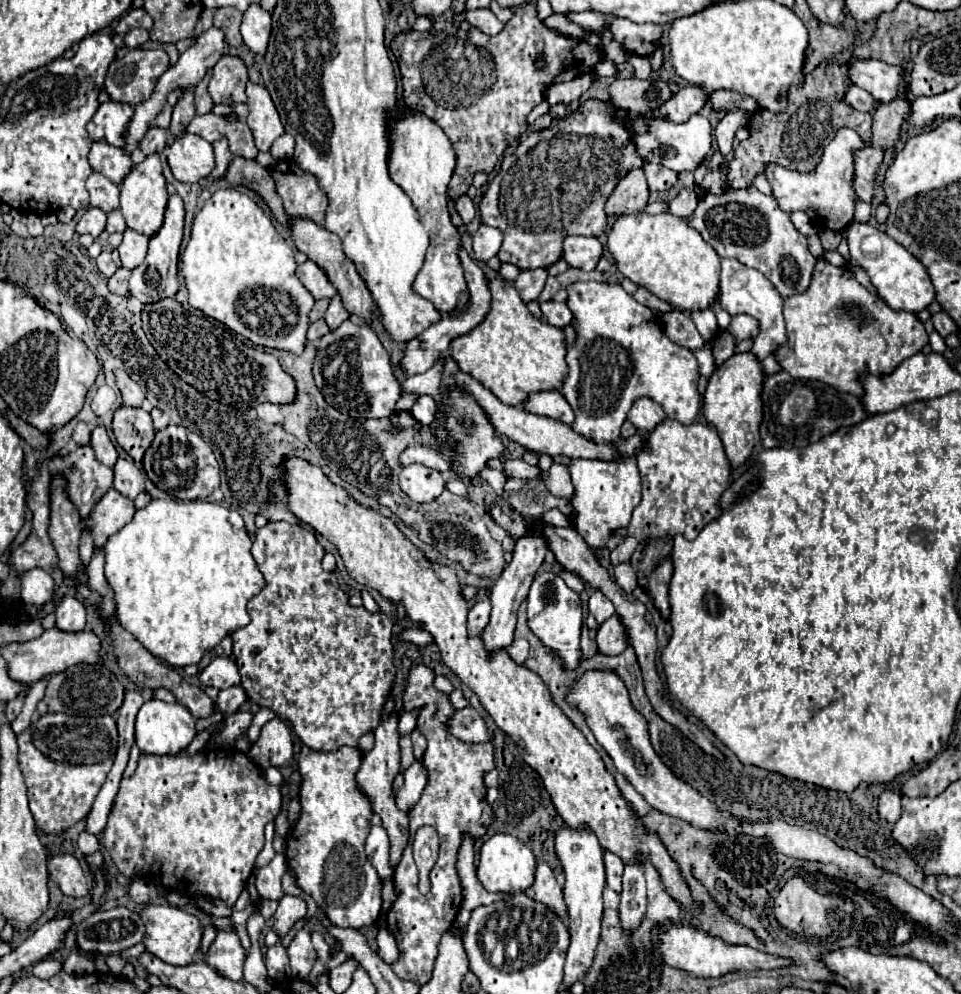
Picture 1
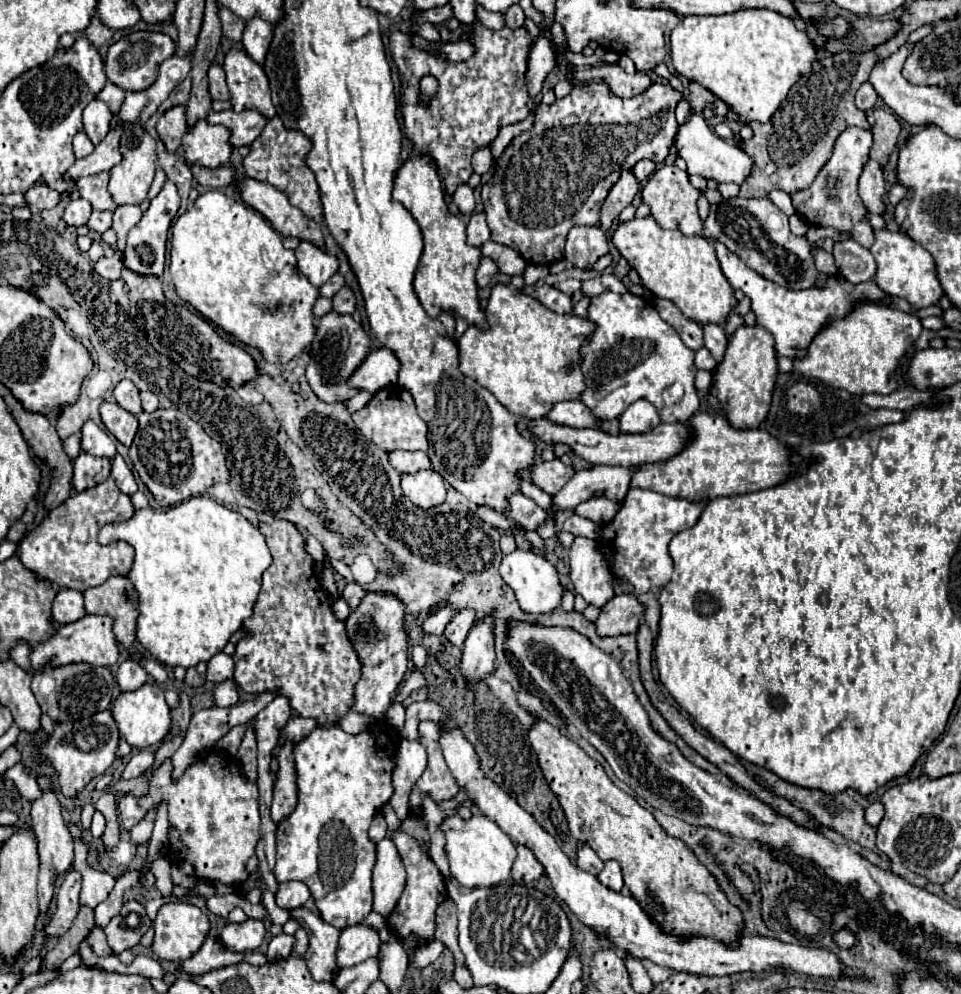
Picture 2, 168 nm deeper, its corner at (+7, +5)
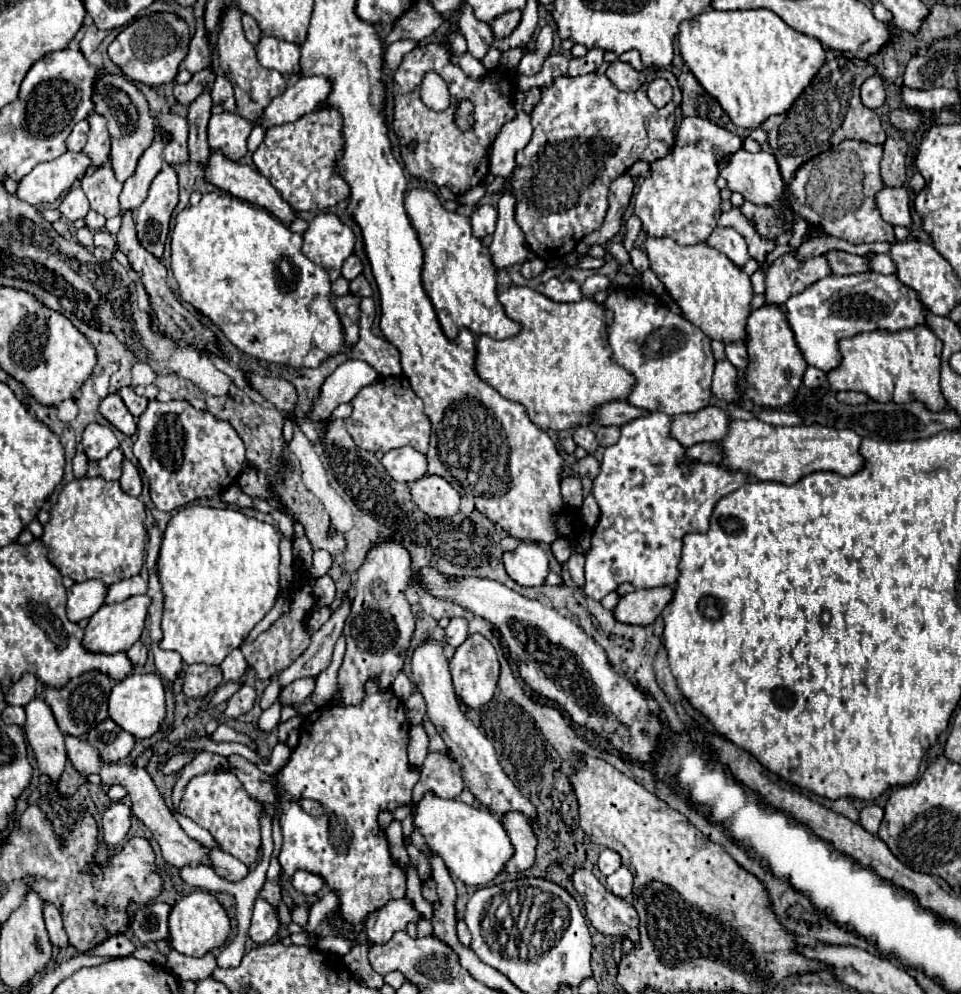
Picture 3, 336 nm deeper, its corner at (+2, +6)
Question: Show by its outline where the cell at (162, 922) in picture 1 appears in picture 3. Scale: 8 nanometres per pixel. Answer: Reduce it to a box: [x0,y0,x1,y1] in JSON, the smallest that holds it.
[169,890,231,956]

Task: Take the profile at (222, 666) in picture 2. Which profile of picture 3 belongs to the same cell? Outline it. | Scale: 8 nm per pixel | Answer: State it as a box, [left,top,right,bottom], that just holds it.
[221,650,247,682]

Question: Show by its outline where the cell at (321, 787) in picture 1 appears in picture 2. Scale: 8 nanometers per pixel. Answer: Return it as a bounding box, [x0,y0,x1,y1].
[274,723,400,929]

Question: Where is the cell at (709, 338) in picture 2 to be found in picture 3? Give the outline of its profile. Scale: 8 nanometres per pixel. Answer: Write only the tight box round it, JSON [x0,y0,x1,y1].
[725,344,747,372]

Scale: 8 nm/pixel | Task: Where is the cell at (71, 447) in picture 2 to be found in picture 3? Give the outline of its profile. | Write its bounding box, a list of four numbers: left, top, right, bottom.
[73,446,87,478]

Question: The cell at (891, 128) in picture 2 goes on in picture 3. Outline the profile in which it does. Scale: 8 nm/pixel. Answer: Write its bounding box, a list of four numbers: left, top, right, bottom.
[881,138,907,188]

